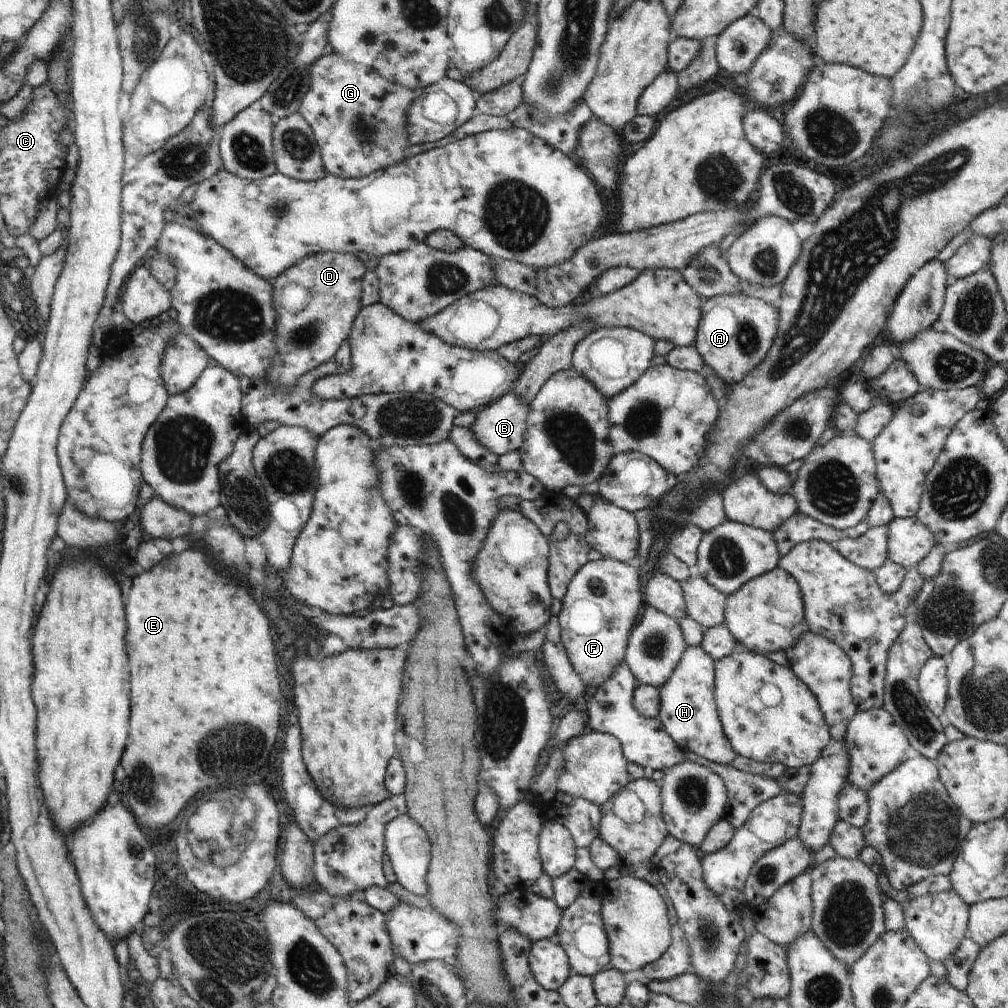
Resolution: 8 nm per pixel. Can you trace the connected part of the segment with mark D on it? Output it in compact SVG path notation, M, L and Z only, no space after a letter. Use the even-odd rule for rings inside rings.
M323 252L303 258L300 262L293 264L274 279L272 282L272 298L276 306L275 311L277 312L275 341L279 348L279 355L273 361L273 367L267 375L268 384L273 387L292 386L293 382L299 376L310 372L319 364L324 364L338 352L340 345L347 340L352 323L362 308L362 277L367 271L364 263L364 261L358 259L357 255L350 253ZM288 284L298 284L298 286L302 286L302 288L308 290L310 308L302 308L300 312L291 313L280 304L282 288L286 288Z

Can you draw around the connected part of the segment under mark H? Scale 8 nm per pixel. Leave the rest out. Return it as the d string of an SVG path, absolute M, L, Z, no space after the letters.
M701 646L688 647L671 678L659 689L661 711L658 720L681 749L716 764L730 765L738 754L723 733L714 689L715 660Z

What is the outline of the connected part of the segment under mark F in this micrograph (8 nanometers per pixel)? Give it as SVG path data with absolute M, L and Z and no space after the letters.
M614 559L586 563L564 590L559 618L560 634L568 660L585 686L596 690L607 683L625 659L634 620L642 606L640 575L636 567Z

